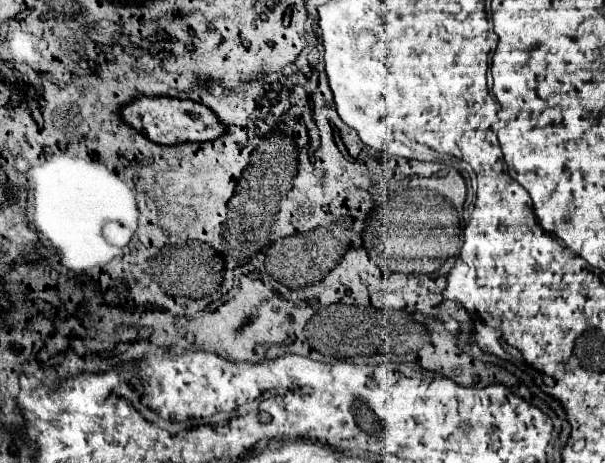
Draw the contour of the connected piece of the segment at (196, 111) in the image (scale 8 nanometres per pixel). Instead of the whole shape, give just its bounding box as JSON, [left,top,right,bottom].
[119,95,223,145]

